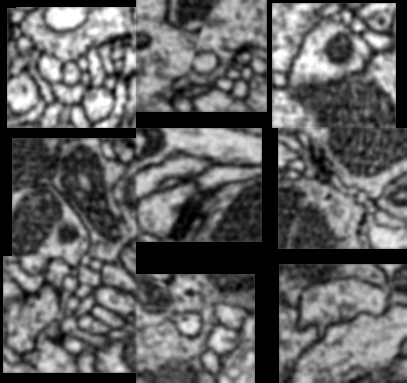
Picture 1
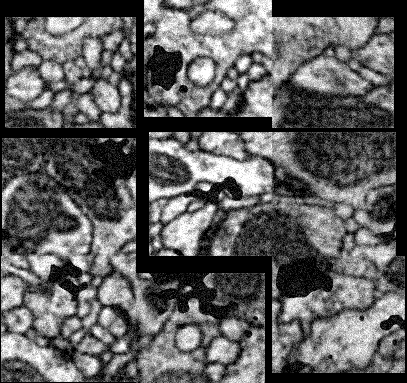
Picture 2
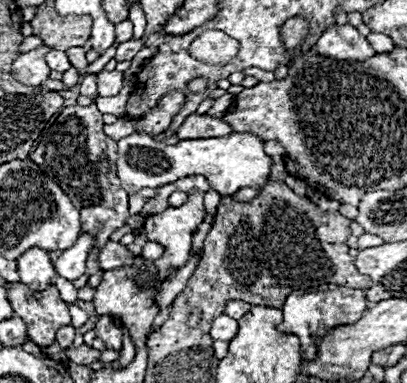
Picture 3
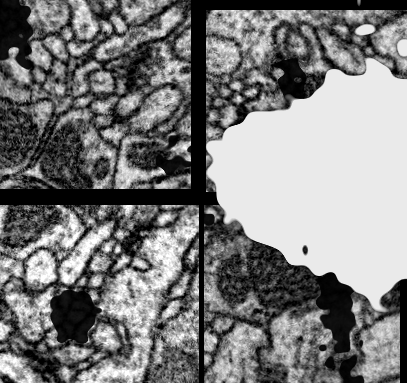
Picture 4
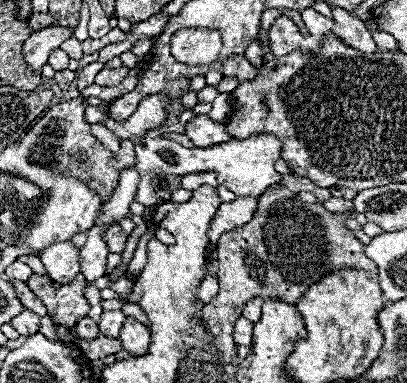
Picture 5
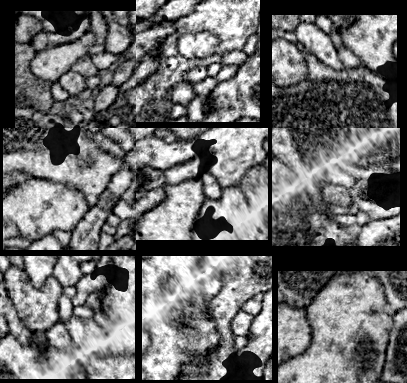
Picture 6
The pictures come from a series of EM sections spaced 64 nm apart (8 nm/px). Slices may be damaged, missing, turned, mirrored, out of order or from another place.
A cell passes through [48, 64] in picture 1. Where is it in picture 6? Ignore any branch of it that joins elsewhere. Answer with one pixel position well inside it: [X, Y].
[74, 84]

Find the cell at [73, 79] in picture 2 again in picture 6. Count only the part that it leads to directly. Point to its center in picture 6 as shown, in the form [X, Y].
[85, 66]

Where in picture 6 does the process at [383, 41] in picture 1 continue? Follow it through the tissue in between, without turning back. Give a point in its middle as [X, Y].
[349, 60]

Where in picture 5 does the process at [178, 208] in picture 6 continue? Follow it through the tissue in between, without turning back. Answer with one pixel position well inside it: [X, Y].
[168, 291]

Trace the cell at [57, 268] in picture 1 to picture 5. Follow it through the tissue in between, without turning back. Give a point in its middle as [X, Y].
[93, 294]

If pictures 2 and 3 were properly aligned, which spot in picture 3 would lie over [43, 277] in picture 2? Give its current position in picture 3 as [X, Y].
[30, 287]

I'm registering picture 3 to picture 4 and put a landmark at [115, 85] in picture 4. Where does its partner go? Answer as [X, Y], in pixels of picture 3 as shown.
[124, 87]

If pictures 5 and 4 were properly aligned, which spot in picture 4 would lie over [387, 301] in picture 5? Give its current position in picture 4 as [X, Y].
[368, 319]

